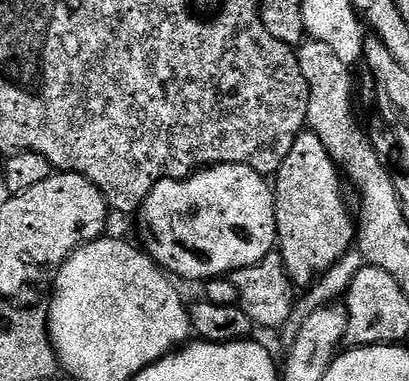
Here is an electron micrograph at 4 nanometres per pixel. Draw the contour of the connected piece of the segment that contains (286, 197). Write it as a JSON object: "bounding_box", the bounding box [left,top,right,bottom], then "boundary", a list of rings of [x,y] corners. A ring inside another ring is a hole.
{"bounding_box":[274,131,358,286],"boundary":[[[310,131],[298,134],[290,155],[274,175],[276,243],[293,286],[312,285],[342,260],[357,240],[358,221],[353,210],[348,210],[343,184],[340,166],[330,159],[318,135]]]}

